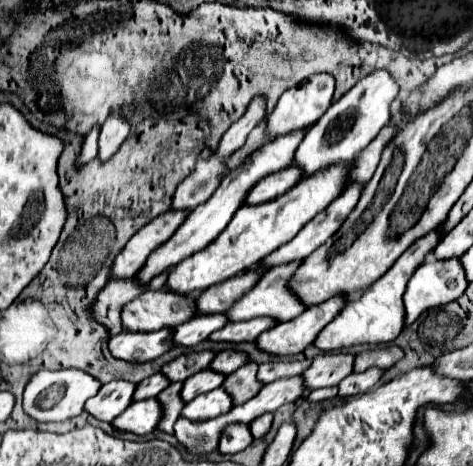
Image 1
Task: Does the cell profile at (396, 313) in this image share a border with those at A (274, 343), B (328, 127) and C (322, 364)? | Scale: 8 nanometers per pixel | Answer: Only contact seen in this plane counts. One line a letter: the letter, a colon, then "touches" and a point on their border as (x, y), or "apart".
A: touches (329, 322)
B: apart
C: touches (334, 351)

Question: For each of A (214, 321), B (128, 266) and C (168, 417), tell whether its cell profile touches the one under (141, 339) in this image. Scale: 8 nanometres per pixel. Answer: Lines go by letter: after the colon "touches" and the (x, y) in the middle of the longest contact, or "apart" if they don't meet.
A: touches (170, 337)
B: apart
C: apart

